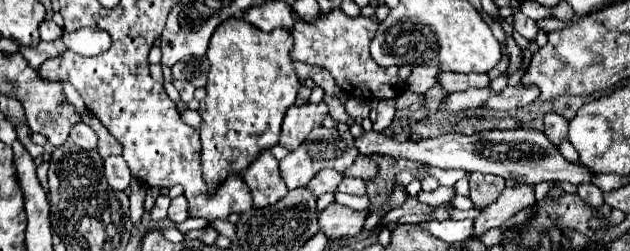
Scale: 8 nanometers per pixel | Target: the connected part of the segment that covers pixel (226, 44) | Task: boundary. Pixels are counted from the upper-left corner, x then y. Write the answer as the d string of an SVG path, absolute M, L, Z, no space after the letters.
M227 19L213 33L207 51L211 63L205 85L207 95L199 105L203 177L209 195L213 195L229 175L239 175L243 171L241 177L251 191L253 207L269 207L285 197L287 187L279 175L277 159L265 149L279 143L285 111L295 103L301 87L293 69L293 59L289 57L291 45L293 39L287 29L263 33L243 19Z

